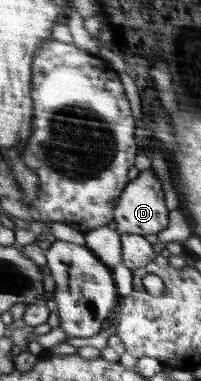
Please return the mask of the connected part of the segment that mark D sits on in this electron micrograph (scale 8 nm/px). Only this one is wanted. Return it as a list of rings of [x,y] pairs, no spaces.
[[[152,170],[140,171],[138,176],[128,182],[115,208],[116,232],[144,235],[158,234],[169,223],[169,211],[166,209],[164,191]]]

